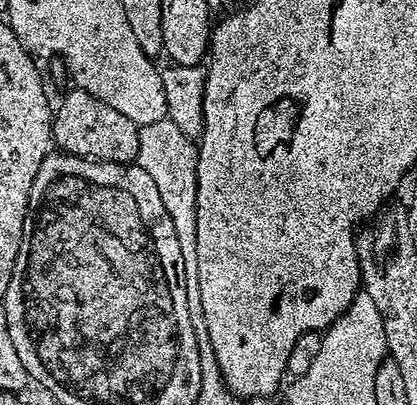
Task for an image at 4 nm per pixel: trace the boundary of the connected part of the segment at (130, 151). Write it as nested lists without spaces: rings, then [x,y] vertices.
[[[73,91],[56,107],[53,119],[53,140],[59,147],[85,158],[98,158],[101,162],[129,162],[137,157],[140,148],[139,126],[127,115],[107,104],[104,99],[91,96],[87,91]]]

